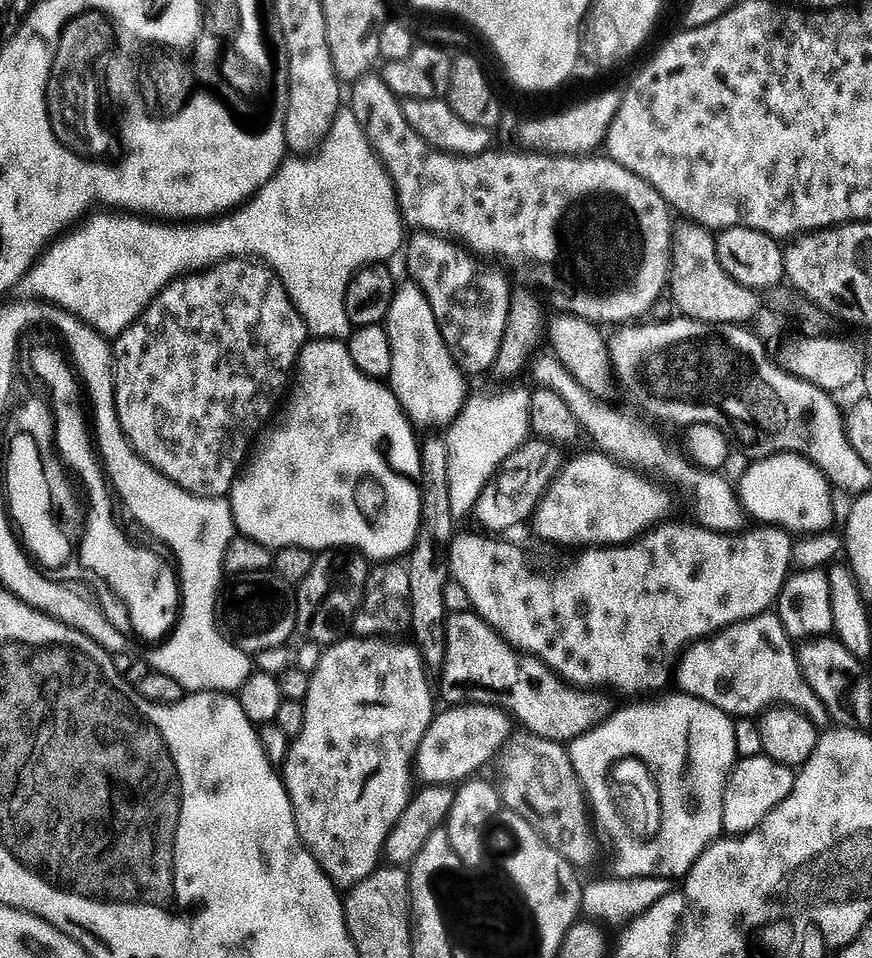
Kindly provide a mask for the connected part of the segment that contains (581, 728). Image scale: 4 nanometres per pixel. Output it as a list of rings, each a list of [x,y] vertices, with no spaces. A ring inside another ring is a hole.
[[[516,652],[512,660],[516,660],[516,672],[520,672],[520,680],[524,680],[524,684],[528,684],[532,692],[536,692],[540,708],[544,708],[544,720],[548,720],[548,732],[539,732],[537,739],[549,743],[568,744],[568,741],[582,735],[592,726],[602,723],[609,716],[610,706],[598,697],[601,695],[580,693],[575,687],[565,684],[563,679],[539,657]]]

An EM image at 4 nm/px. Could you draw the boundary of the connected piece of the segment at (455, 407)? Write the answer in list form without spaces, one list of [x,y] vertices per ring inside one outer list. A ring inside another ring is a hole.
[[[415,286],[399,287],[386,324],[395,351],[388,386],[405,415],[419,427],[438,426],[443,419],[459,417],[468,402],[466,380],[424,292]]]

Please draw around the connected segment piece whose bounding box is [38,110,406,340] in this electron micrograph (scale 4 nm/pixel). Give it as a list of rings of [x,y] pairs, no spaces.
[[[341,111],[323,152],[324,156],[316,154],[311,159],[286,159],[276,176],[260,189],[251,203],[215,222],[202,222],[197,226],[169,226],[132,214],[104,214],[108,216],[102,217],[85,236],[69,235],[60,256],[45,255],[39,261],[38,272],[40,268],[45,298],[53,300],[48,301],[53,305],[61,304],[69,308],[81,316],[78,317],[81,321],[93,324],[98,331],[116,336],[119,332],[120,335],[127,333],[173,280],[211,268],[221,260],[259,258],[269,268],[275,268],[313,337],[321,340],[351,337],[354,325],[348,317],[348,287],[352,284],[352,278],[361,268],[391,261],[391,256],[399,248],[401,251],[405,247],[406,220],[402,215],[396,185],[368,143],[366,129],[355,112]]]

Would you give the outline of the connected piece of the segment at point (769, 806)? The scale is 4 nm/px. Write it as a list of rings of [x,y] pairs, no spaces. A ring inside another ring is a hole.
[[[765,755],[757,757],[745,757],[741,759],[733,769],[729,777],[727,790],[724,793],[724,829],[731,837],[748,836],[752,830],[757,831],[764,820],[771,815],[773,809],[791,796],[797,782],[797,775],[791,768],[784,764],[776,763]]]

